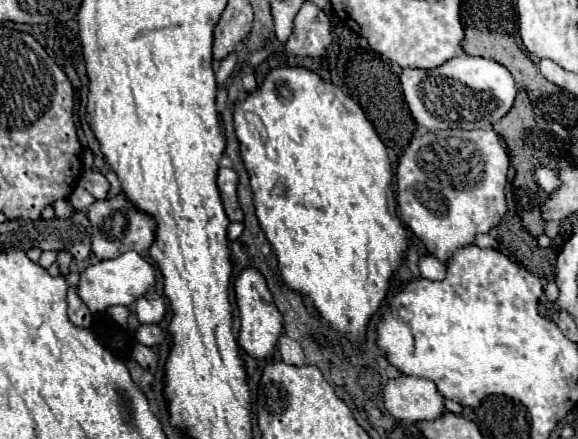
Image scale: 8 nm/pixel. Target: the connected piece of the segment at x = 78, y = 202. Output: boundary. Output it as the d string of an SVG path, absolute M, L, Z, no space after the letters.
M75 187L73 193L69 195L69 201L71 201L75 211L87 211L89 205L95 203L95 197L89 191L85 191L83 187Z

